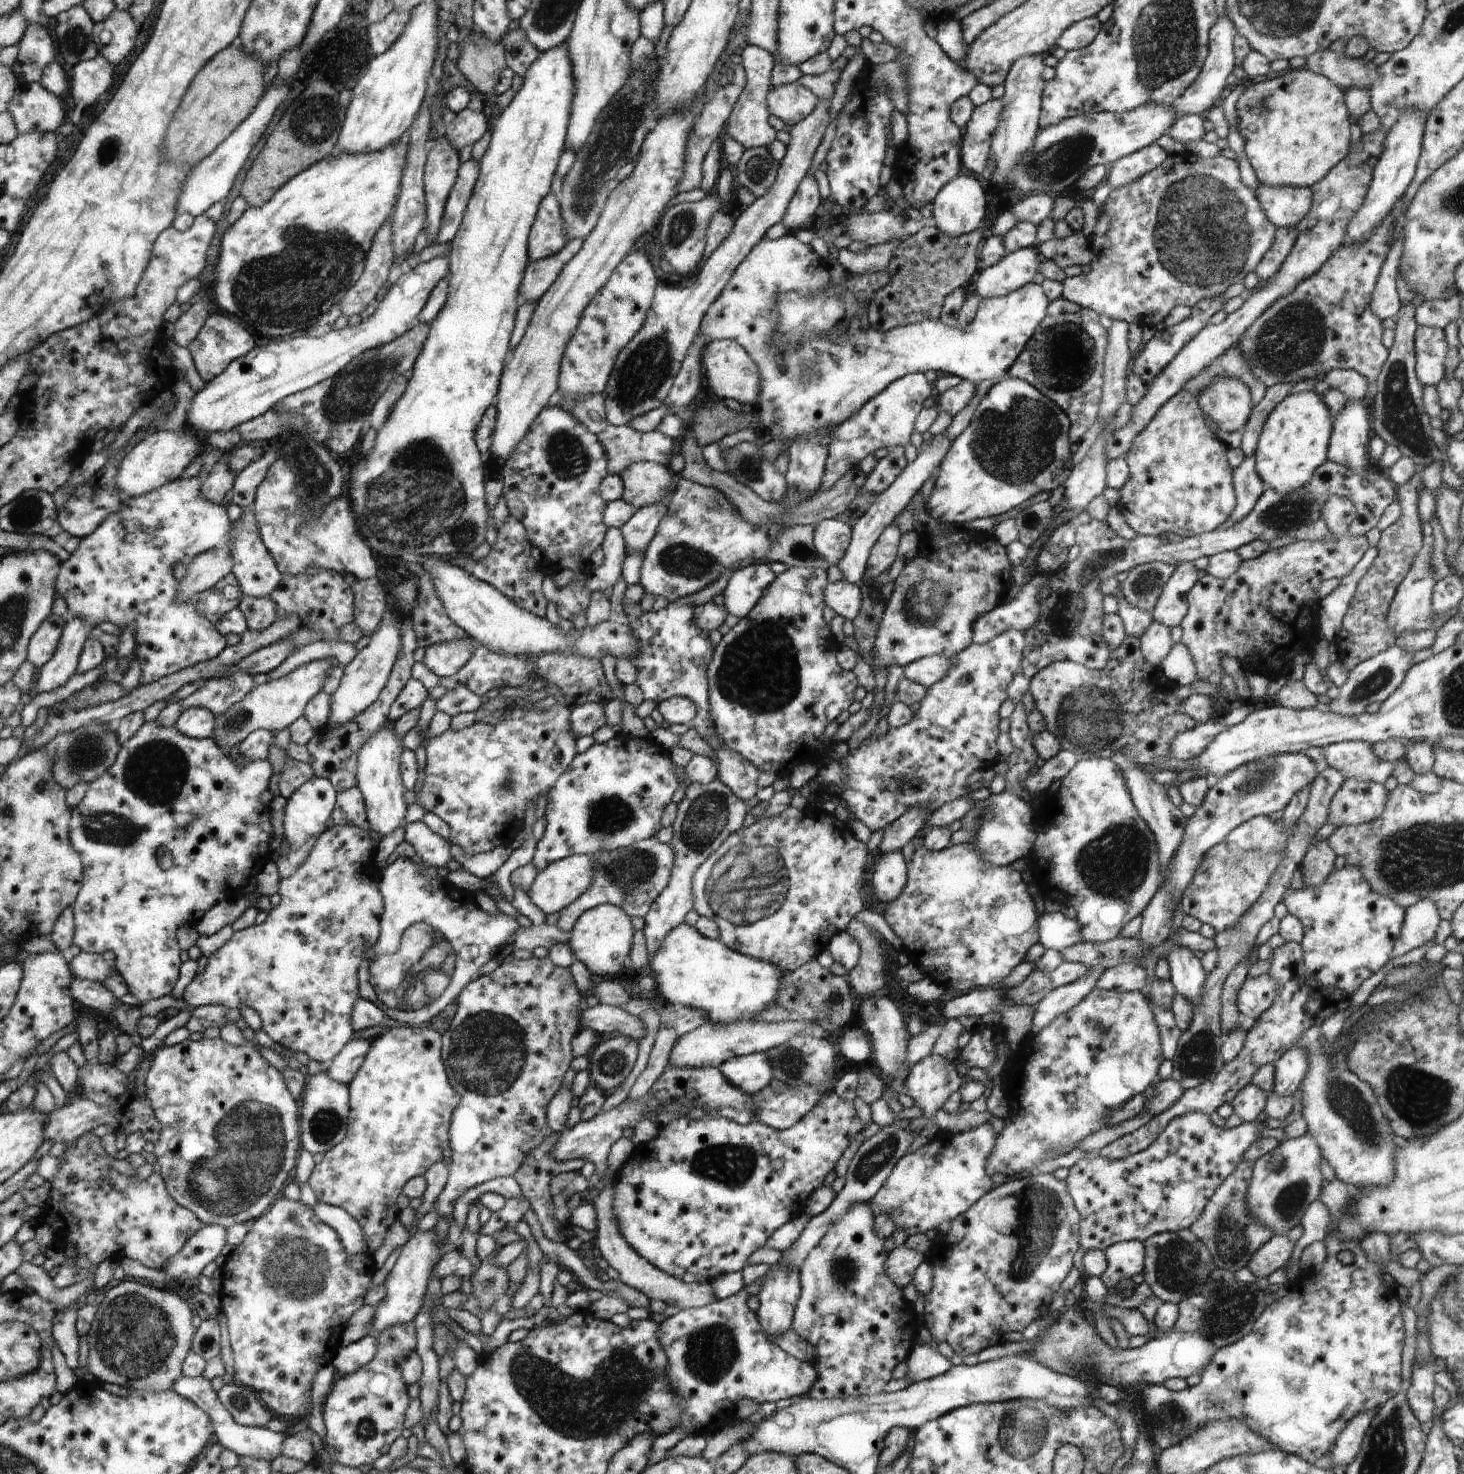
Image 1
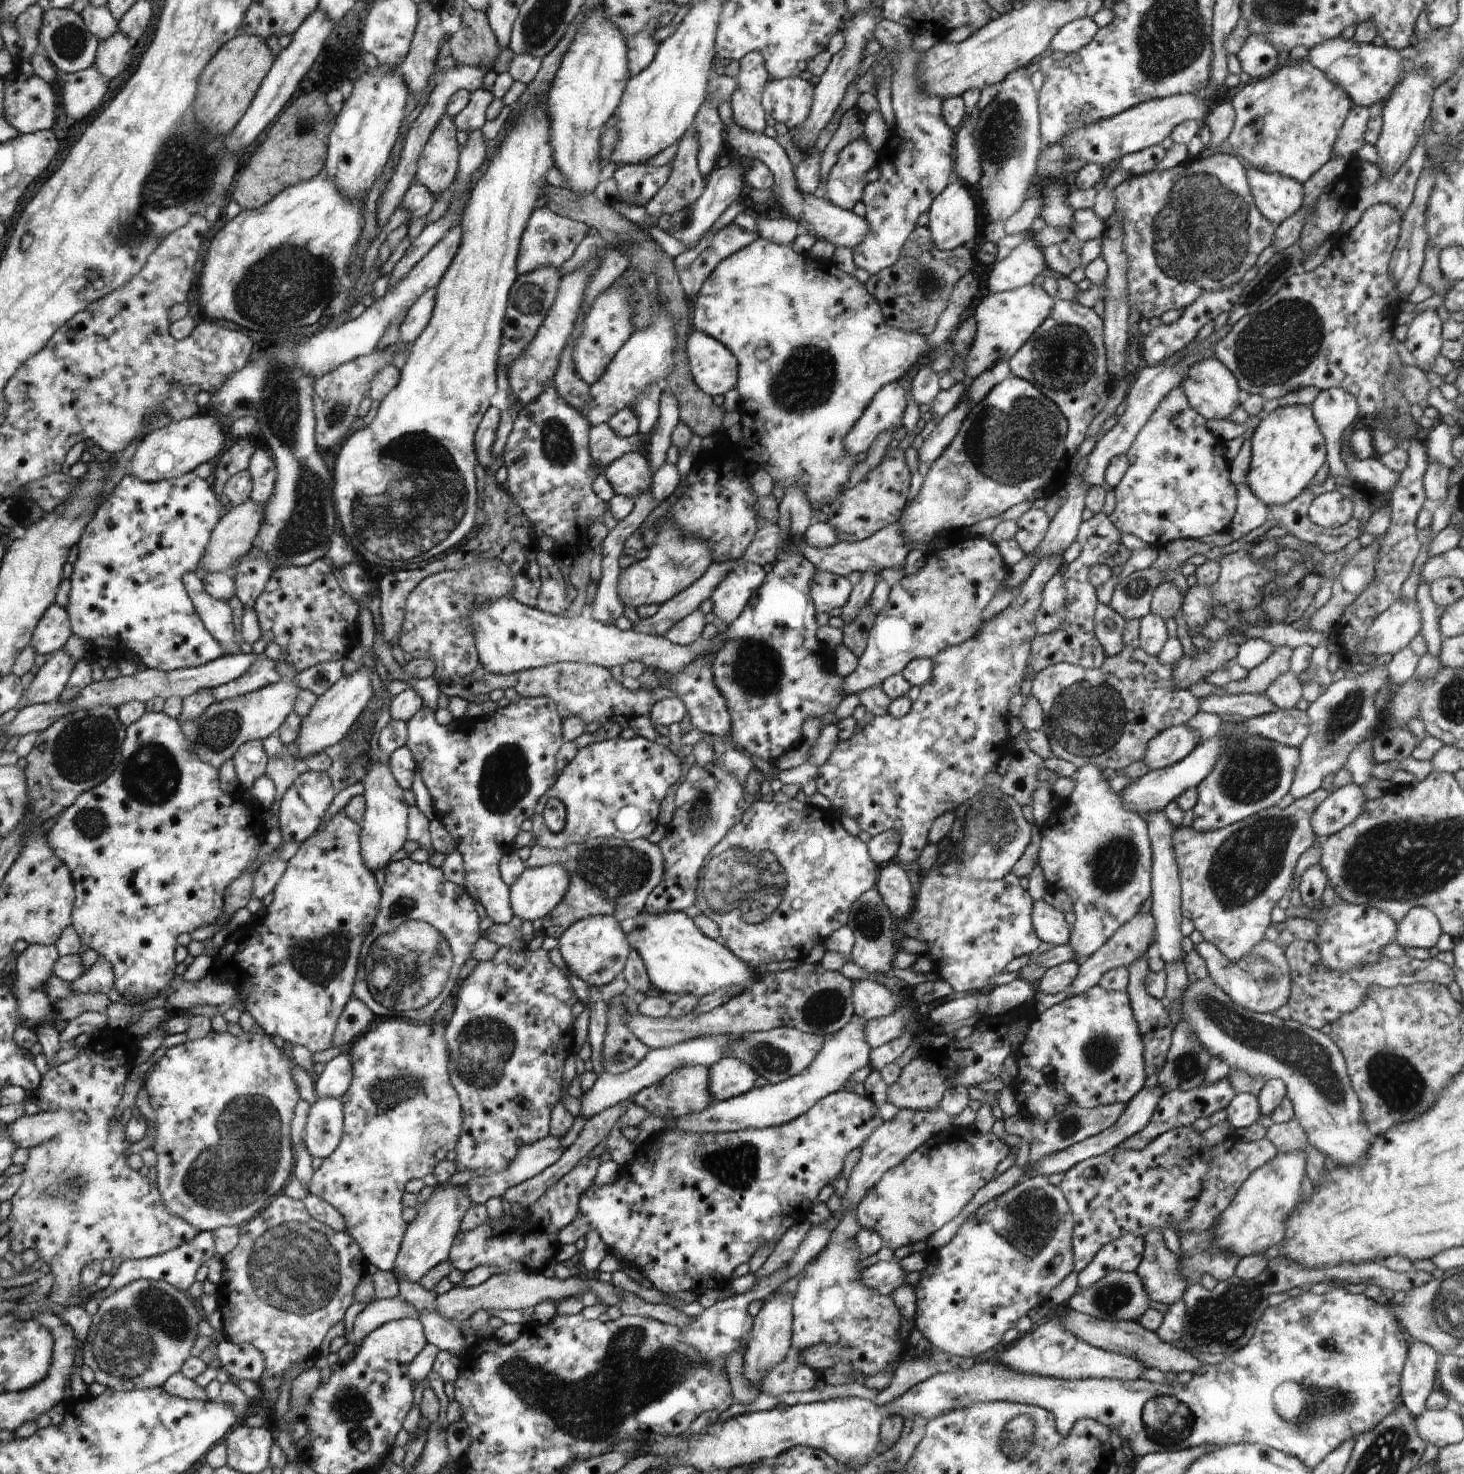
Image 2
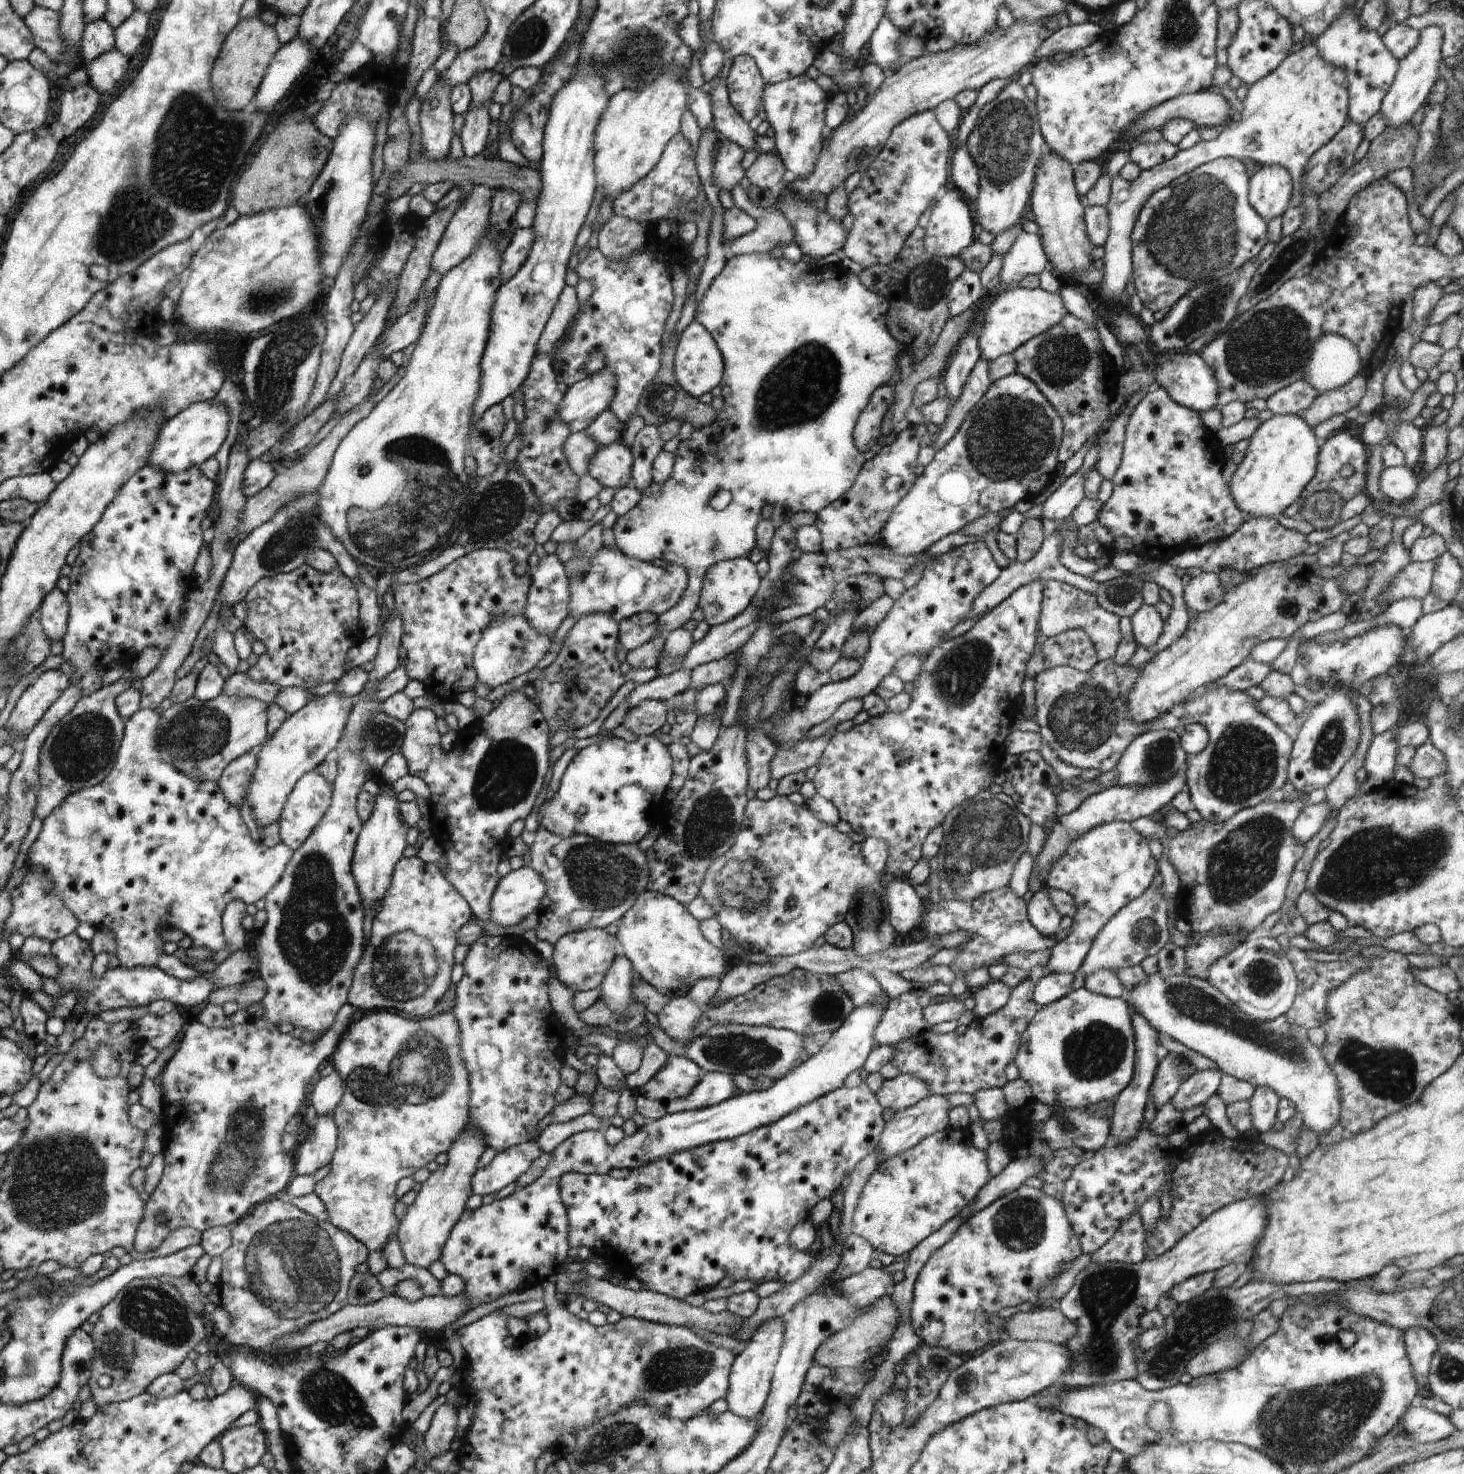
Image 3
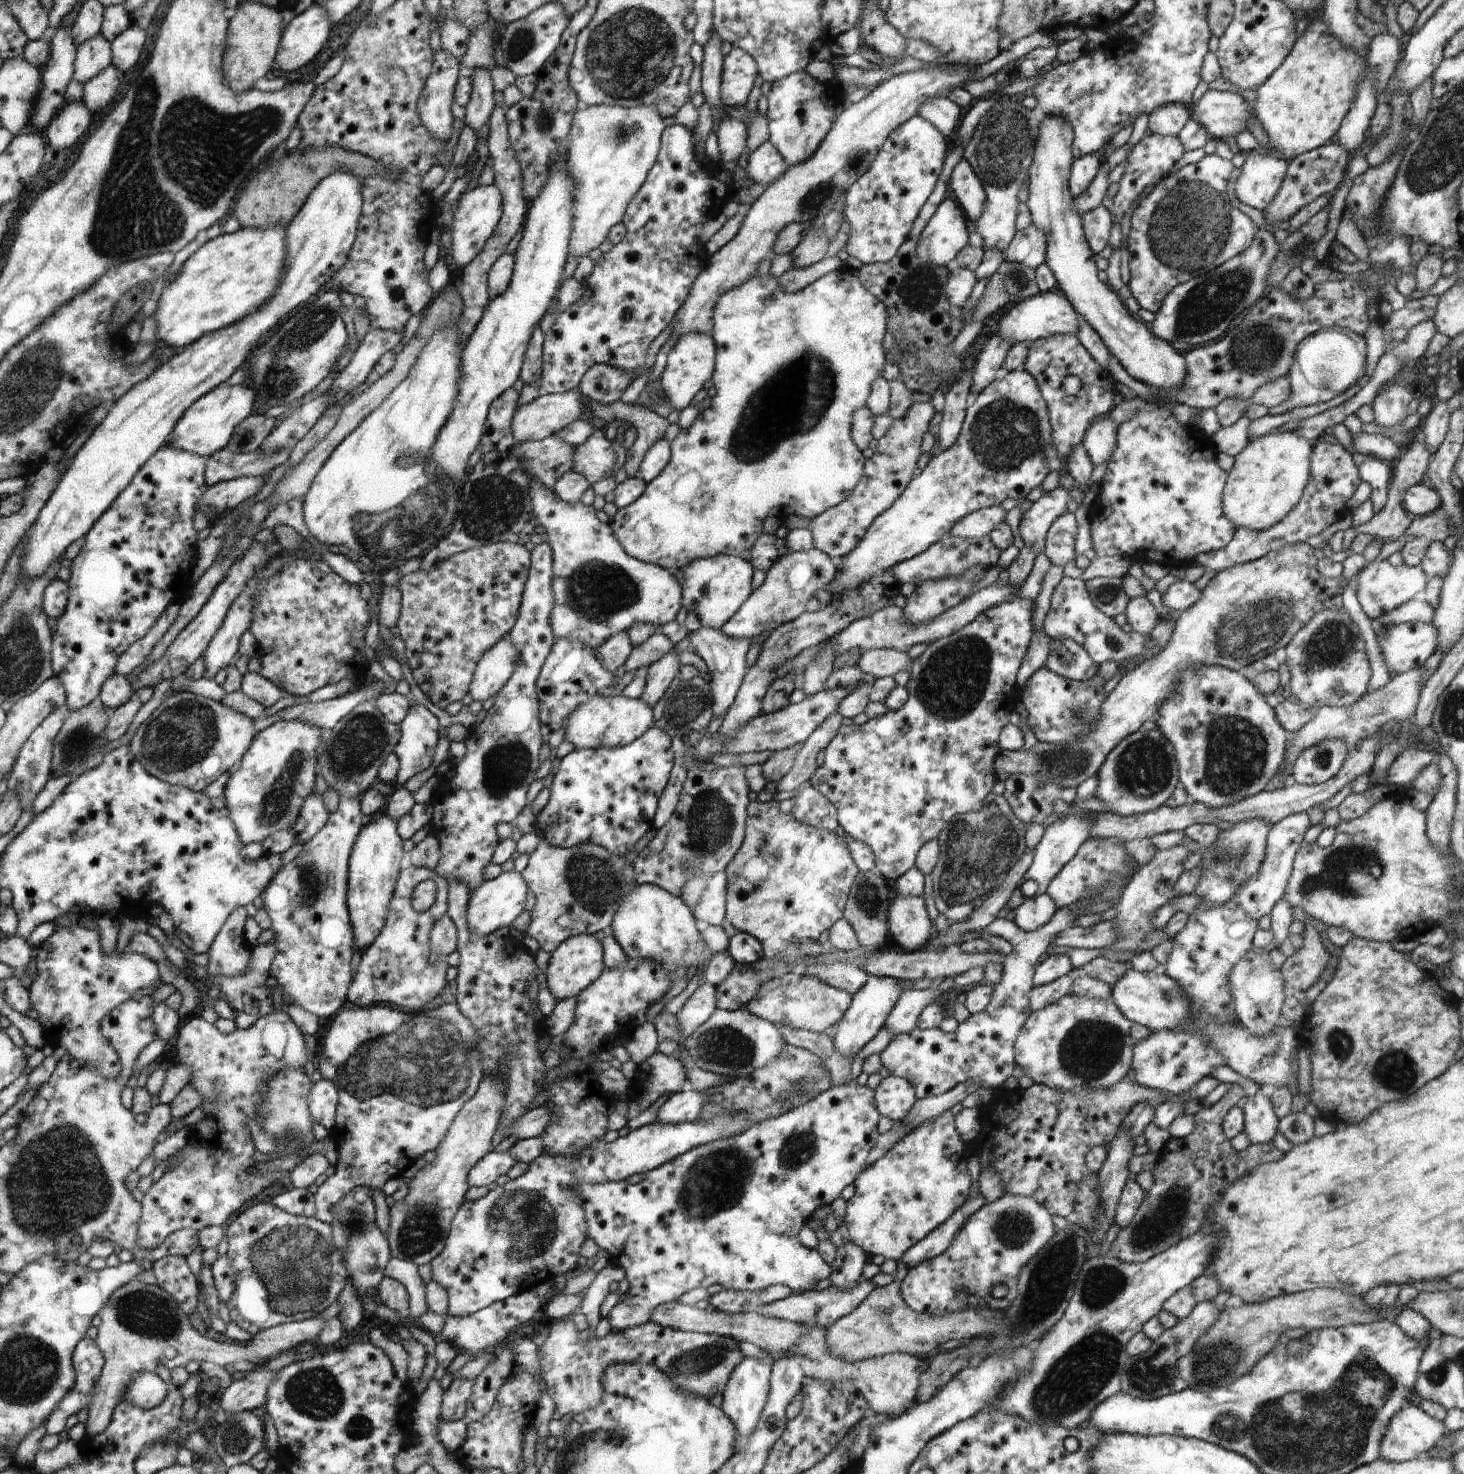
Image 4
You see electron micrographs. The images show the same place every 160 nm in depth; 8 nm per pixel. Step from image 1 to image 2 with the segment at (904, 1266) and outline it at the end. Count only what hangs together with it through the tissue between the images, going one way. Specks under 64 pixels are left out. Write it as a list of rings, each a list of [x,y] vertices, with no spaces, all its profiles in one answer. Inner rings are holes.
[[[896,1256],[890,1261],[877,1262],[873,1266],[864,1269],[862,1280],[870,1290],[876,1290],[876,1294],[892,1295],[900,1286],[906,1285],[907,1276]]]

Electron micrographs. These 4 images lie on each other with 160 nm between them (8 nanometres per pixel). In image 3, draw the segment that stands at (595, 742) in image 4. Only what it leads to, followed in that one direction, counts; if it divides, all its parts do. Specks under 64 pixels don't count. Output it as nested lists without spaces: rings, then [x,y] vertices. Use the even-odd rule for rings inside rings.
[[[644,700],[640,706],[629,708],[622,726],[625,726],[634,736],[646,737],[654,735],[667,722],[667,714],[672,708],[666,701]]]

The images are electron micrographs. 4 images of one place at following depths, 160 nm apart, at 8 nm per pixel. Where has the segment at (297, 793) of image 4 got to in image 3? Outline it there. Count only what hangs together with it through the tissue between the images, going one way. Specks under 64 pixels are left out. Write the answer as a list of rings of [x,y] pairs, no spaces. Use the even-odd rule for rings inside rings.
[[[337,691],[325,696],[314,696],[302,710],[288,716],[286,722],[258,749],[256,770],[245,798],[258,826],[279,822],[283,806],[297,781],[317,768],[322,760],[327,759],[328,752],[335,751],[339,745],[354,706],[353,696],[340,695]]]

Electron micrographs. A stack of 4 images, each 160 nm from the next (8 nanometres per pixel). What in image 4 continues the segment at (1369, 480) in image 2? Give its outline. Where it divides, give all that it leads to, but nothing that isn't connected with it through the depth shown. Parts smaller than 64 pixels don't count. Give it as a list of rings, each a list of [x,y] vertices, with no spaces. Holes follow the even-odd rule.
[[[1422,483],[1406,485],[1402,494],[1403,508],[1411,517],[1426,517],[1430,512],[1441,507],[1440,496]]]

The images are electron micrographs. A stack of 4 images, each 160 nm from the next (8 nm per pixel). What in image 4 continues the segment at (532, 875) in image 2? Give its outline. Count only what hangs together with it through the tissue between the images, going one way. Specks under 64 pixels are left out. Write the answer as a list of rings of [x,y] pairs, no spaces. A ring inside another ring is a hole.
[[[504,872],[494,879],[487,879],[480,888],[470,892],[468,900],[468,928],[476,936],[488,936],[498,928],[510,926],[518,914],[524,910],[528,882],[520,872]]]

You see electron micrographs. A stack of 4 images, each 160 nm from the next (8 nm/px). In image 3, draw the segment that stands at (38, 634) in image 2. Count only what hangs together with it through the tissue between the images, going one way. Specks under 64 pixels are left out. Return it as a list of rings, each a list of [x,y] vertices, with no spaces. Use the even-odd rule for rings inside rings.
[[[58,588],[53,589],[40,608],[40,622],[43,631],[46,632],[48,638],[52,638],[52,642],[57,648],[68,630],[68,620],[67,594]]]

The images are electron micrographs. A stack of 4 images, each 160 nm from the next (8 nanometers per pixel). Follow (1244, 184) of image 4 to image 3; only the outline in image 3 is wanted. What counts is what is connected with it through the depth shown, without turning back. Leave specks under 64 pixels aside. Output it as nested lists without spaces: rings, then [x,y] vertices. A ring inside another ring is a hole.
[[[1261,166],[1249,179],[1248,202],[1267,223],[1289,207],[1293,181],[1282,166]]]

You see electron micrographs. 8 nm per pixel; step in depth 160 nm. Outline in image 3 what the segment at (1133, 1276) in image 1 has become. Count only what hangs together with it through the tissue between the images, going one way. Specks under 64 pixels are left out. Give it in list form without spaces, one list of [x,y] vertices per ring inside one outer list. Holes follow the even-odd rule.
[[[1132,1214],[1116,1231],[1112,1238],[1099,1250],[1092,1253],[1092,1262],[1104,1264],[1106,1262],[1120,1262],[1124,1264],[1138,1264],[1147,1258],[1145,1254],[1145,1230],[1142,1226],[1140,1214]]]

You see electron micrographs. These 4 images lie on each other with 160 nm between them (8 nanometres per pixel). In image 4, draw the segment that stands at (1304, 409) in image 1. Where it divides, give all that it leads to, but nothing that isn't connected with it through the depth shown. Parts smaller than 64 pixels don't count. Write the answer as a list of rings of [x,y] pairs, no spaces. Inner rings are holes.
[[[1295,431],[1266,434],[1249,443],[1235,457],[1234,467],[1228,473],[1222,494],[1222,507],[1226,518],[1230,518],[1230,522],[1234,522],[1237,528],[1248,528],[1248,530],[1266,531],[1270,526],[1278,524],[1302,498],[1310,478],[1310,456],[1313,445],[1313,442],[1302,438]]]

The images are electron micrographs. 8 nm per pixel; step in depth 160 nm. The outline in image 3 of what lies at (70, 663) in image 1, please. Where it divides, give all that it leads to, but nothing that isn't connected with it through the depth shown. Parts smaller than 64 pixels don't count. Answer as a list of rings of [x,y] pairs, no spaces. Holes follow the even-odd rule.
[[[61,669],[40,674],[18,698],[6,728],[16,734],[28,735],[69,685],[69,676]]]

